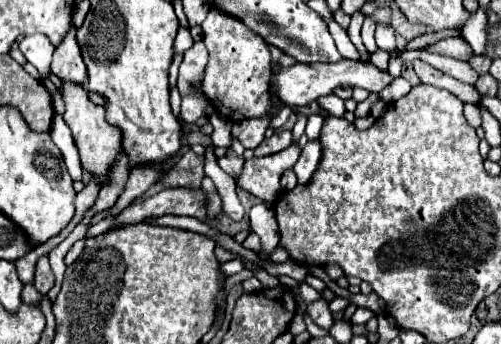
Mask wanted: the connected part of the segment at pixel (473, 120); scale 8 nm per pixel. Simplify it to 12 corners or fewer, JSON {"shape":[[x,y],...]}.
{"shape":[[474,104],[464,105],[464,116],[475,129],[481,126],[480,109]]}

